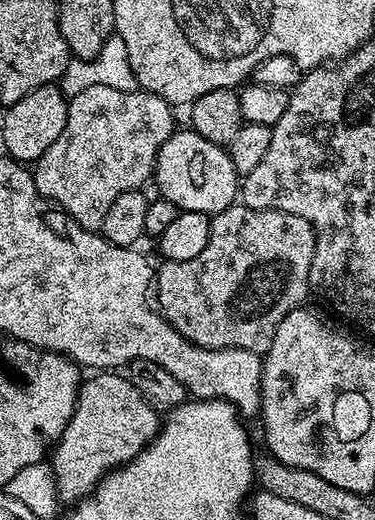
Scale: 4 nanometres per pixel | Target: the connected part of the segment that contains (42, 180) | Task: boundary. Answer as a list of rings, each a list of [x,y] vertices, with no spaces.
[[[94,86],[84,88],[68,102],[64,132],[33,167],[36,188],[47,203],[65,212],[86,230],[101,231],[104,216],[122,192],[145,187],[151,181],[158,149],[174,133],[171,103],[155,94],[118,91]]]

